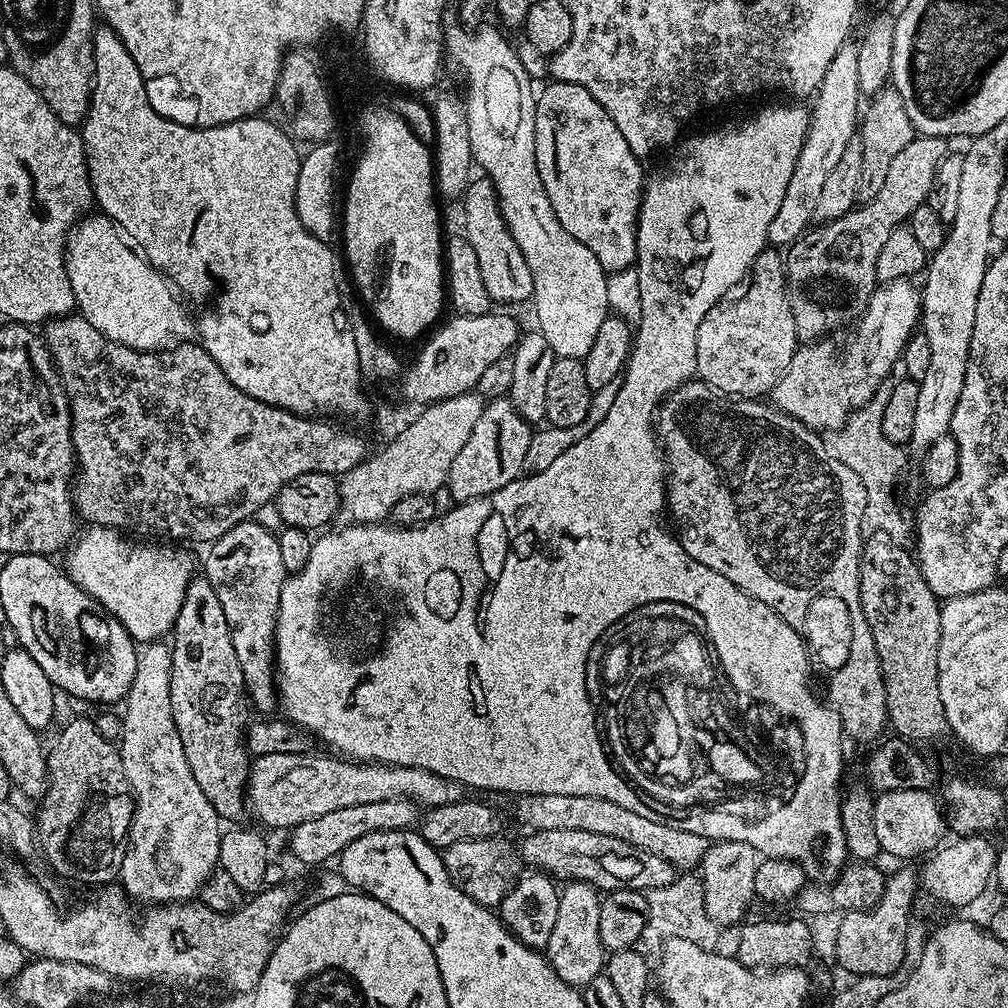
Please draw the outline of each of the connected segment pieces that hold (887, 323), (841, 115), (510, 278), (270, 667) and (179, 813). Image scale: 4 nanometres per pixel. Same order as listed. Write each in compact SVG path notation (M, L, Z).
M911 279L889 280L883 286L877 287L876 292L870 298L868 308L856 321L854 327L847 333L848 341L844 348L835 344L835 339L825 338L815 342L805 343L797 347L794 358L790 358L790 366L782 374L782 378L770 393L770 400L779 411L794 417L807 428L813 430L825 430L833 428L839 430L844 427L849 416L860 408L885 383L884 379L892 372L892 367L901 363L904 347L908 339L917 331L920 319L920 302L922 292L919 287L912 285Z
M845 46L838 50L838 54L834 54L834 62L830 62L819 88L814 93L815 100L816 105L811 105L810 108L808 136L796 159L794 174L790 174L790 182L786 185L786 198L782 198L782 206L778 206L774 222L770 222L768 244L772 246L791 246L809 231L826 178L834 171L834 166L842 158L846 146L857 135L862 97L858 86L858 54L855 47Z
M476 178L473 179L472 183L469 184L468 189L465 190L462 197L462 205L464 204L464 228L462 228L462 235L468 239L470 246L474 246L474 254L478 257L478 271L482 274L482 282L486 285L486 290L490 294L490 298L493 302L500 306L508 306L504 304L520 304L525 300L525 302L531 301L532 291L534 290L534 278L530 278L530 266L526 266L526 258L522 258L522 250L518 250L518 242L514 240L510 234L510 230L506 226L506 222L502 218L500 213L500 203L496 197L496 191L492 185L492 181L487 178Z
M255 519L244 520L234 530L226 530L222 538L212 541L207 549L208 557L202 560L202 575L214 586L222 611L226 613L226 626L230 626L230 642L234 642L234 654L238 654L238 666L242 666L244 690L251 707L268 714L278 704L278 677L274 671L274 633L282 586L286 573L282 566L282 553L278 550L277 533L256 524Z
M148 642L139 649L136 657L136 669L134 670L134 682L130 686L128 695L123 701L122 734L118 741L118 751L120 761L122 762L122 770L128 779L128 787L132 789L132 799L134 807L132 809L132 825L128 831L128 845L124 851L122 858L122 866L118 877L119 883L125 892L136 902L147 902L152 906L163 906L165 904L174 904L177 902L188 902L193 898L199 897L200 887L206 883L217 871L220 862L220 838L222 835L222 818L214 810L214 806L210 806L210 798L206 798L206 794L202 794L202 790L198 787L198 782L194 782L194 774L190 774L190 765L186 763L186 750L182 750L182 738L178 738L178 726L174 726L174 710L170 702L170 674L172 673L172 649L164 642Z

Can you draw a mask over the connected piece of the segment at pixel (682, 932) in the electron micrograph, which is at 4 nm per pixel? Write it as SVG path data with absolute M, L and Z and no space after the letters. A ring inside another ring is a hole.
M694 874L687 876L690 877L686 879L683 877L670 886L656 887L645 893L649 906L649 916L647 925L636 945L640 952L644 954L657 953L663 947L664 940L672 935L684 937L708 951L713 951L719 947L718 934L720 934L720 928L706 914L703 881Z

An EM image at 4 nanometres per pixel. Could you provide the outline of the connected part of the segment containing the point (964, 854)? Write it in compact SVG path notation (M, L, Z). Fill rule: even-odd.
M985 835L983 836L964 836L953 839L952 843L945 843L939 847L930 857L922 872L922 886L931 894L932 897L938 901L954 906L956 908L964 908L974 903L987 888L988 884L991 885L995 877L996 870L996 854L997 847L993 844L990 845L989 840Z

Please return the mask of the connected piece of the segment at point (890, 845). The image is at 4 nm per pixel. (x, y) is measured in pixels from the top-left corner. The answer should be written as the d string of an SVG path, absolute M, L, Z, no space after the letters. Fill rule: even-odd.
M915 788L882 792L875 797L874 830L878 834L881 853L889 852L890 855L904 860L900 862L908 862L911 856L920 856L923 852L931 853L945 839L945 809L941 801L932 795L931 791Z

